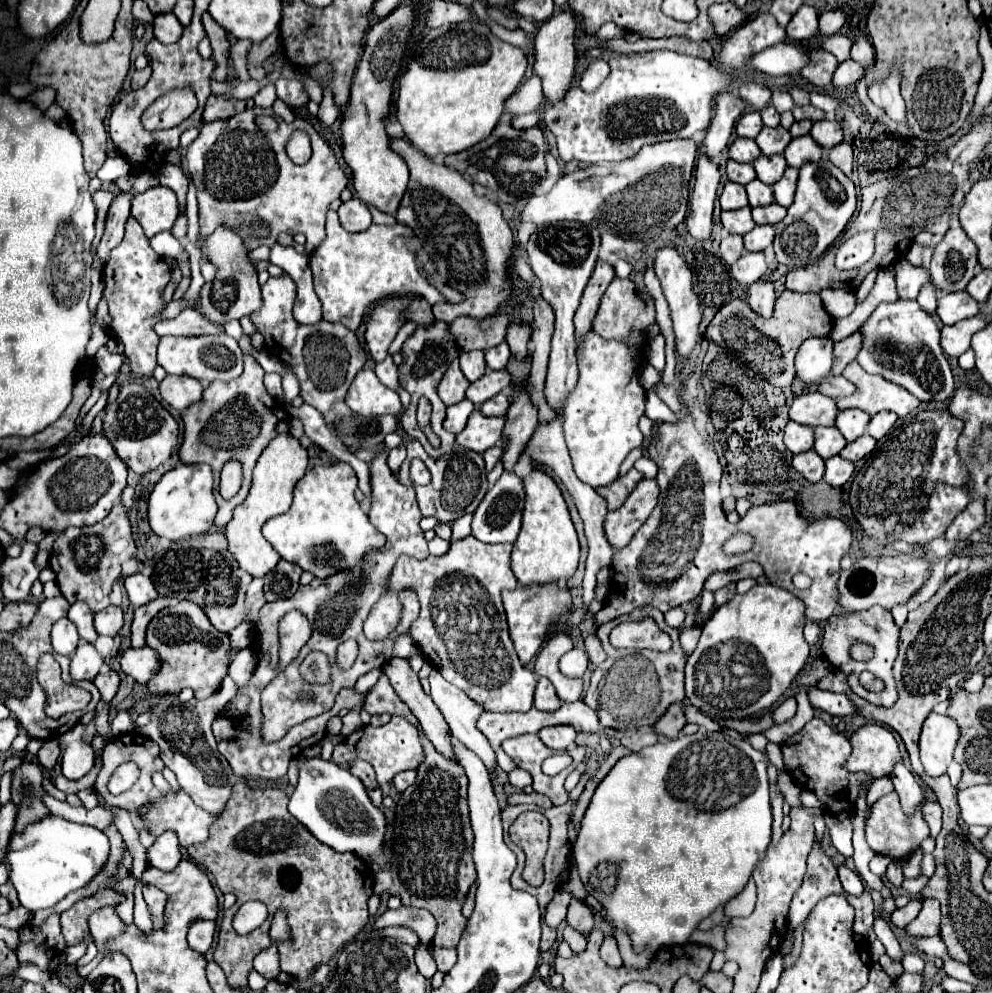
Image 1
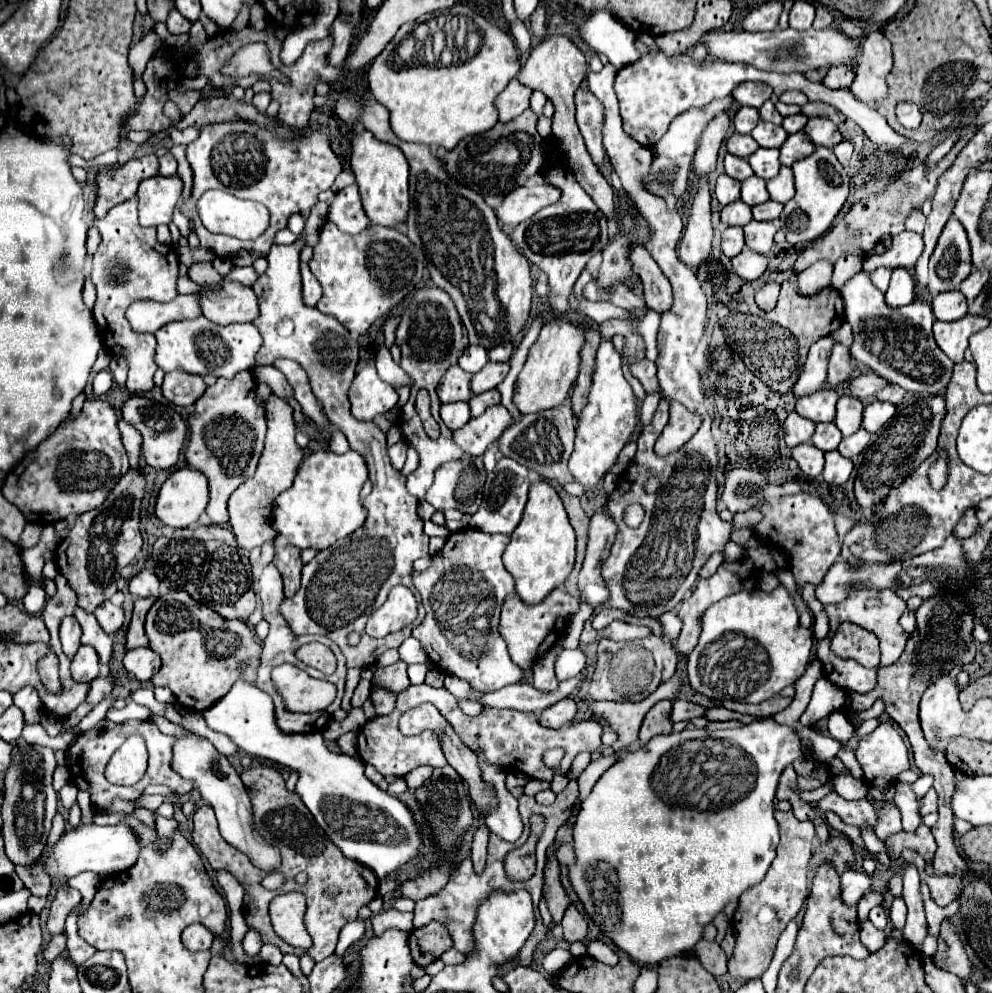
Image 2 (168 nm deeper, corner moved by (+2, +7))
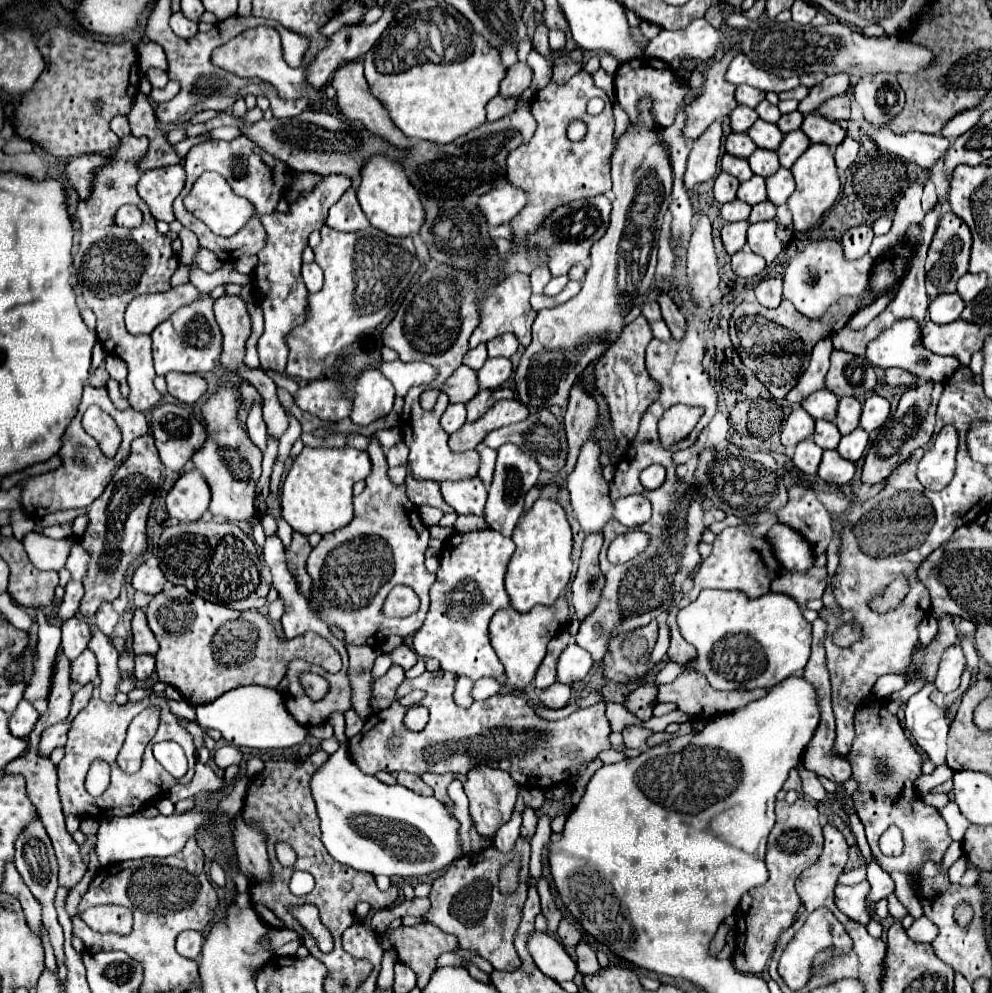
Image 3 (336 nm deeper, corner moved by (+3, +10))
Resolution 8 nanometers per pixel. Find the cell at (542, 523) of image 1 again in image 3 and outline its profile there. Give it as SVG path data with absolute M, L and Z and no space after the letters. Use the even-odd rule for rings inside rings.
M536 499L532 509L516 525L512 541L516 543L516 551L506 571L506 593L512 607L520 613L528 613L534 605L554 605L572 573L572 533L564 509L550 499Z

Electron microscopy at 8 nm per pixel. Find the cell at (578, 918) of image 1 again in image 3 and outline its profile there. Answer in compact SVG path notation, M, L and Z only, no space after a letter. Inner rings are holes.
M562 919L560 927L558 927L558 937L560 937L564 947L576 947L580 937L582 937L582 933L568 919Z

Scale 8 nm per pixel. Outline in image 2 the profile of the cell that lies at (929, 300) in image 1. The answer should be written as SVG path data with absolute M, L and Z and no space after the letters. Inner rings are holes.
M901 232L891 238L891 248L883 256L867 256L863 261L863 270L867 273L877 267L885 266L891 269L896 267L915 268L915 262L919 260L923 252L923 238L915 232Z

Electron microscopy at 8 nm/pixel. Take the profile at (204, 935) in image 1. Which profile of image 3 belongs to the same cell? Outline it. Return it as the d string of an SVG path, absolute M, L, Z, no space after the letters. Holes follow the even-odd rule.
M184 931L176 939L176 951L186 959L198 959L202 951L202 935L198 931Z

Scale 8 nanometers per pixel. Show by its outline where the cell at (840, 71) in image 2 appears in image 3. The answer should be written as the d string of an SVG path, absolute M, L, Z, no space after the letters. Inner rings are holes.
M842 73L840 75L830 75L822 83L818 83L816 87L810 89L808 97L800 101L798 111L804 113L804 115L814 113L824 101L828 101L828 99L832 99L836 95L844 95L848 91L848 87L850 87L848 75L842 75Z

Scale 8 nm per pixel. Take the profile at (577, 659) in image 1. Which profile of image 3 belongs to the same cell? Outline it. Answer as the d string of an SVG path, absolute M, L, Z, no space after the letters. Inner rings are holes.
M574 641L564 649L558 661L558 681L564 685L574 685L582 681L588 671L592 669L590 653L582 647L578 647Z

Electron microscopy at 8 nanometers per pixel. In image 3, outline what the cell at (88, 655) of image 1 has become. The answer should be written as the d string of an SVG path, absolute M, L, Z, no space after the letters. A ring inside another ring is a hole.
M86 649L78 659L72 661L72 683L76 687L82 687L86 683L92 683L96 677L98 677L96 657L90 649Z

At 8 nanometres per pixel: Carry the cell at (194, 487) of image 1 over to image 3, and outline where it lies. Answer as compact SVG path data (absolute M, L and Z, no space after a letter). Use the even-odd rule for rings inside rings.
M186 471L166 497L170 517L178 521L198 521L210 503L210 487L206 479L196 471Z

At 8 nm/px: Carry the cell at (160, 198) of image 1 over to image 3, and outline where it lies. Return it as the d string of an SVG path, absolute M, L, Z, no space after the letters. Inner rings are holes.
M170 165L142 173L138 181L138 195L148 203L156 219L166 223L174 221L172 201L184 189L184 179L186 173L182 165Z

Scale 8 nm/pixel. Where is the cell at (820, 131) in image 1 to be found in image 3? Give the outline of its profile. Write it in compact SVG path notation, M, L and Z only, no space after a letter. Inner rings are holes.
M818 113L806 115L800 129L808 135L810 143L824 143L830 147L838 147L846 137L846 133L842 131L842 127L838 123L828 121L826 117L822 117Z

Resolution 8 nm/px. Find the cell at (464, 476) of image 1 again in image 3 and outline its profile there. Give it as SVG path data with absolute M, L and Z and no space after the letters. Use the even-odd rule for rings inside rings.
M478 477L442 483L442 497L458 515L482 517L486 495L486 485Z

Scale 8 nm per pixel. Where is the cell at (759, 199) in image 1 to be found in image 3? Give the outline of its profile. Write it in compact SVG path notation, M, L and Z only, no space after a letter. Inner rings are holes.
M754 175L750 181L740 183L738 199L744 201L744 203L748 203L748 205L762 203L766 199L766 183L764 183L764 177Z

